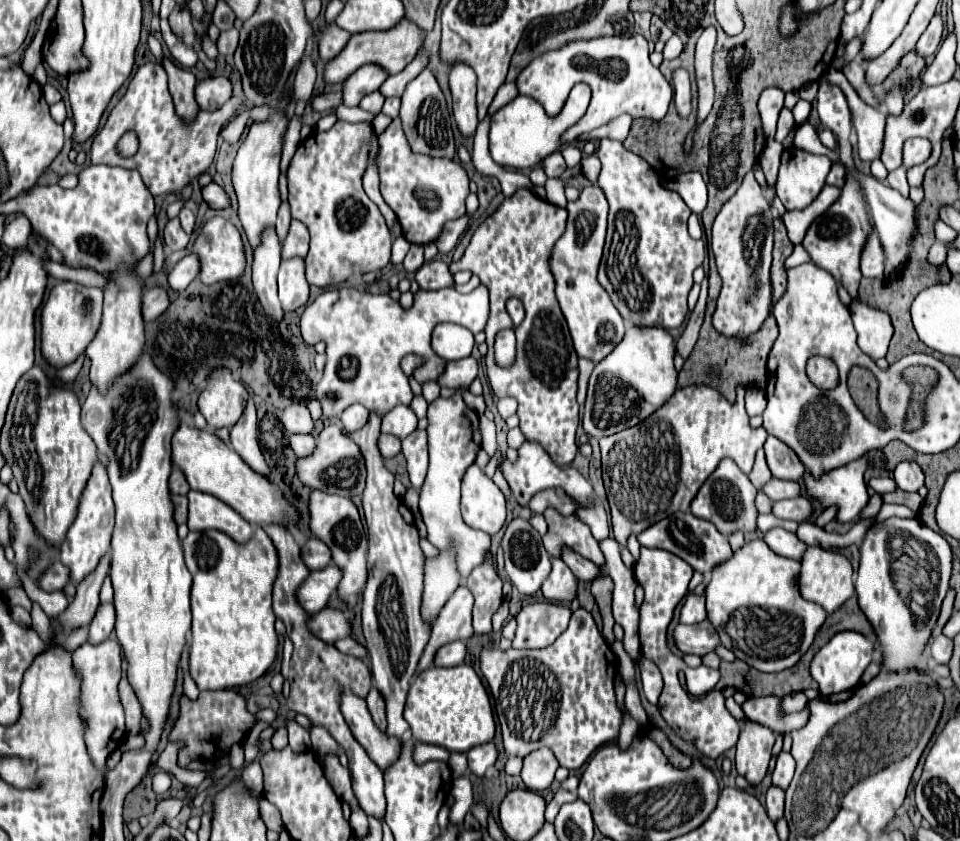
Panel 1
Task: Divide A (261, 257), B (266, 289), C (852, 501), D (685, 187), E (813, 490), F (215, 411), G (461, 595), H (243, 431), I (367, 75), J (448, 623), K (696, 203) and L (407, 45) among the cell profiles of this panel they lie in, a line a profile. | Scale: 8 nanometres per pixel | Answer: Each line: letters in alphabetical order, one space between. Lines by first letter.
A B
C E
D K
F
G J
H
I
L

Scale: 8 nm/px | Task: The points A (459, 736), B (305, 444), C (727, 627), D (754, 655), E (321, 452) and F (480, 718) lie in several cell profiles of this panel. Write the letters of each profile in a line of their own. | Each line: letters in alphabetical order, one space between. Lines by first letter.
A F
B
C D
E

